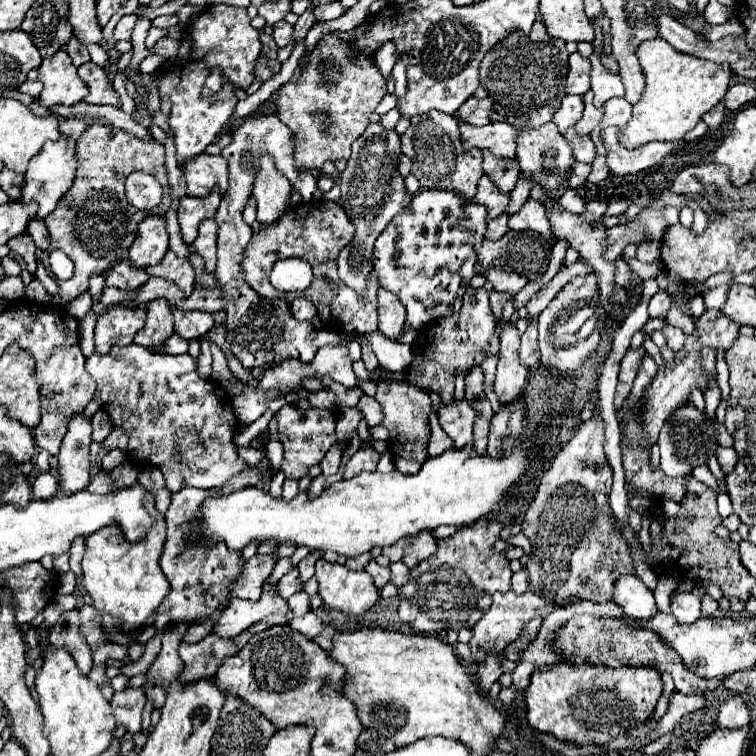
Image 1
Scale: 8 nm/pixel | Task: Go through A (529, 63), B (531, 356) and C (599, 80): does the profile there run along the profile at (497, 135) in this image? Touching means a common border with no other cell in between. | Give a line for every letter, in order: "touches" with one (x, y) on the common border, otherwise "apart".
A: touches (512, 125)
B: apart
C: apart

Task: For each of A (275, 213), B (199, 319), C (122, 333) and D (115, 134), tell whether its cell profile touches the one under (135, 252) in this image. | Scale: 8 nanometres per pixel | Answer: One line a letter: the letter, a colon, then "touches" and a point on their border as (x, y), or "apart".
A: apart
B: apart
C: apart
D: touches (136, 235)

